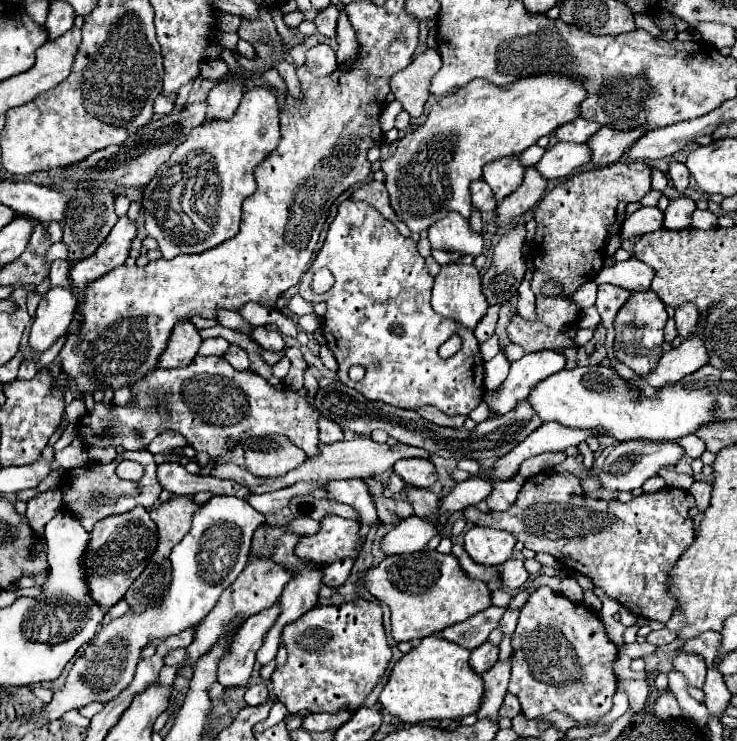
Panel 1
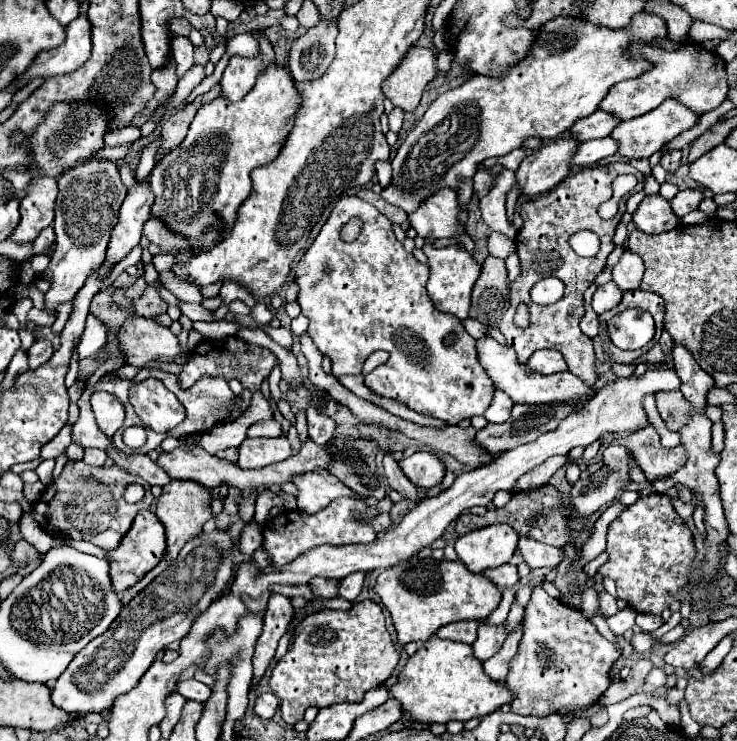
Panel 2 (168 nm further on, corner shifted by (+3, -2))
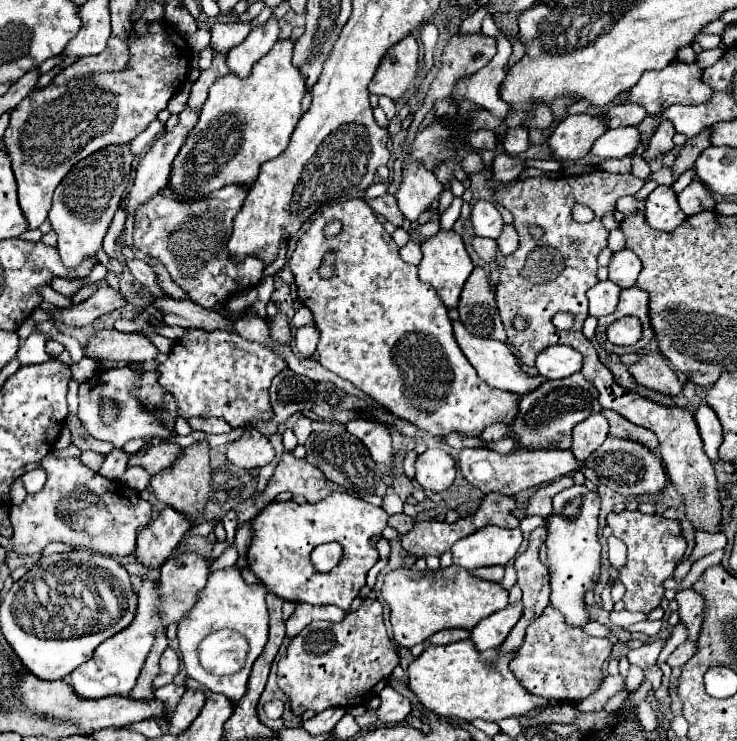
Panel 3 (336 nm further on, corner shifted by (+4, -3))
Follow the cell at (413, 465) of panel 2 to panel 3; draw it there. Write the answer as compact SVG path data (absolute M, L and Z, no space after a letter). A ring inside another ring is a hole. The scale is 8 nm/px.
M428 448L416 458L416 482L424 490L442 492L446 490L456 476L456 462L452 454L442 448Z

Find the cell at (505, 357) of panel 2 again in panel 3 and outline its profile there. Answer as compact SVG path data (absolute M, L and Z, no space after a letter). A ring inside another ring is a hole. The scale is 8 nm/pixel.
M454 322L454 336L456 336L456 342L460 346L460 350L464 352L464 356L468 358L468 362L476 368L478 376L492 388L498 388L498 390L504 390L504 392L512 392L516 396L524 396L524 394L530 394L534 392L538 386L542 386L548 378L542 378L540 374L538 376L530 376L528 372L524 372L520 368L520 364L516 362L516 356L510 352L510 348L500 342L500 340L494 340L494 338L480 338L480 336L474 336L470 334L462 322Z

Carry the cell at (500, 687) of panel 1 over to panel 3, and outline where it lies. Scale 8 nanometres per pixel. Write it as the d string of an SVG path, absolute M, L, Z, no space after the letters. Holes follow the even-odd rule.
M536 528L530 534L530 546L524 554L520 554L514 562L516 574L518 574L518 586L524 592L522 598L522 618L518 620L518 624L512 628L512 632L508 634L508 638L504 640L504 644L498 648L502 654L512 654L524 640L526 628L542 614L542 610L548 604L548 596L550 596L550 576L546 566L540 562L538 558L538 548L546 538L546 528Z

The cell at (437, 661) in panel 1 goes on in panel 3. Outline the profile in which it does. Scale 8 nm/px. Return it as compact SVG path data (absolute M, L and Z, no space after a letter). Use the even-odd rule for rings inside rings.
M470 640L446 644L446 646L428 646L424 652L414 658L408 668L408 688L416 694L420 704L442 718L462 718L474 720L482 718L488 722L498 722L510 716L524 716L534 708L544 706L546 702L528 694L508 668L508 658L496 658L496 650L478 652Z

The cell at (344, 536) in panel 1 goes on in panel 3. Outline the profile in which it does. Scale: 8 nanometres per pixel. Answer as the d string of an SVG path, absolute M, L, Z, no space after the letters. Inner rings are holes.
M334 492L316 504L296 502L270 502L254 518L254 540L248 550L246 562L268 592L278 594L284 600L308 602L308 604L334 604L348 610L358 590L366 584L368 570L378 562L376 548L370 546L370 536L380 534L386 528L388 514L360 498L346 492ZM324 542L338 542L344 548L344 558L328 573L314 570L310 552Z

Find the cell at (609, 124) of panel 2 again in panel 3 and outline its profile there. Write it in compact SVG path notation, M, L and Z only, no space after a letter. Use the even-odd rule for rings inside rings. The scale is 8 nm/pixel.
M610 106L602 114L598 114L606 120L608 128L620 128L620 126L636 126L646 118L646 110L642 106Z

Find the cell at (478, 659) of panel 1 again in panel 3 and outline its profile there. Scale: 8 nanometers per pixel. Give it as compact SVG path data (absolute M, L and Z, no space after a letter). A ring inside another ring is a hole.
M514 604L480 620L480 624L474 626L472 636L470 636L476 650L484 652L484 650L498 648L500 642L504 642L504 638L510 634L510 628L520 620L520 610L522 606Z

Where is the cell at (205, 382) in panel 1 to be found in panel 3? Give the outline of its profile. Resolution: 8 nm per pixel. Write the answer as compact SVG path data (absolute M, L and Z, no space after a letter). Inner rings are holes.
M128 366L96 372L88 382L80 384L78 400L80 400L78 418L80 418L82 426L86 428L86 432L90 436L94 436L96 440L112 442L114 448L122 448L128 440L136 440L136 438L142 438L146 442L152 442L154 436L160 440L166 440L174 432L174 422L178 418L176 398L168 390L158 386L158 382L154 380L154 374L152 372L138 374L138 372L130 370ZM104 396L118 400L118 404L122 408L120 418L118 418L118 422L114 422L114 426L106 426L100 420L98 400Z

